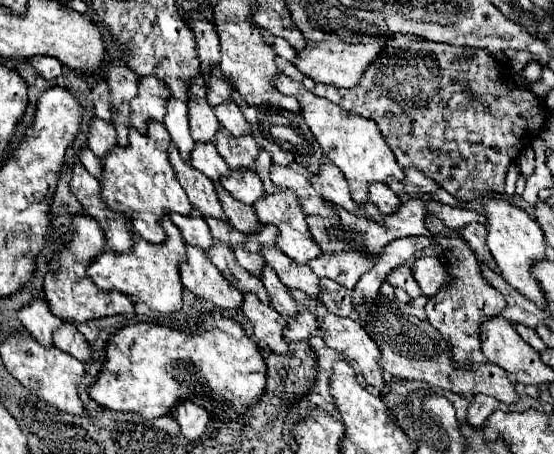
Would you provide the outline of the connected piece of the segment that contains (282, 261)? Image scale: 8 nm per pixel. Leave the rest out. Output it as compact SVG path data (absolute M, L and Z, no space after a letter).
M265 247L265 249L261 249L261 255L265 257L267 265L271 265L275 269L281 283L287 285L289 289L299 289L311 297L315 297L319 293L319 277L315 277L315 273L311 273L311 269L307 265L297 265L277 247L269 247L269 249Z

